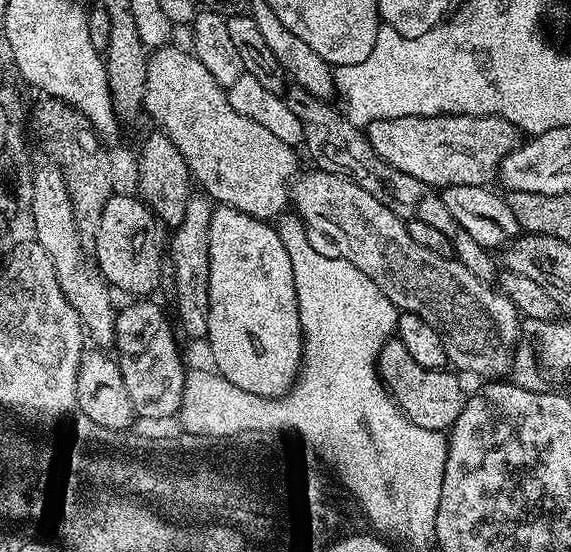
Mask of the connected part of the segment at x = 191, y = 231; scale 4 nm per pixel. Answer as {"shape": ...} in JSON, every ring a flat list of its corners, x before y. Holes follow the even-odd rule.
{"shape":[[190,196,183,223,173,230,173,242,168,242,167,255,173,259,173,289,177,292,176,322,189,337,208,338,209,314,209,244,211,243,211,215,215,208,208,196],[181,323,181,325,180,325]]}

